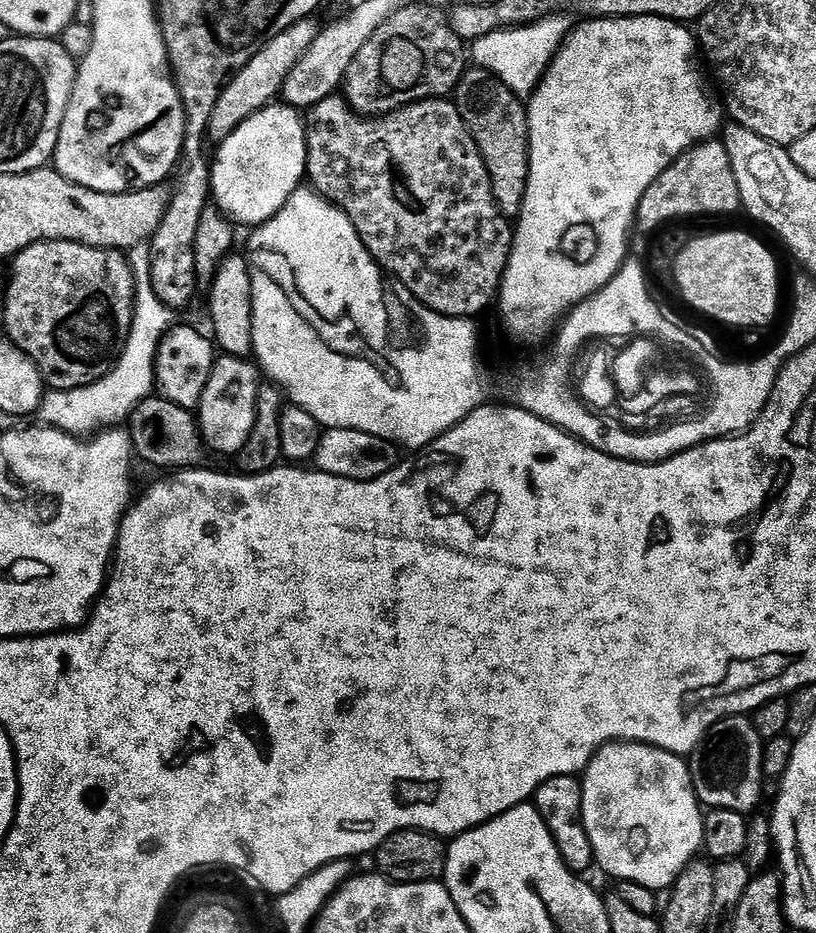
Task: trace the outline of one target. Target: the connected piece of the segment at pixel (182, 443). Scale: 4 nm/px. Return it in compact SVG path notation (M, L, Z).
M149 398L132 413L130 430L136 441L137 451L152 464L168 470L192 470L197 467L200 455L204 452L204 440L200 437L200 428L191 411L167 398Z

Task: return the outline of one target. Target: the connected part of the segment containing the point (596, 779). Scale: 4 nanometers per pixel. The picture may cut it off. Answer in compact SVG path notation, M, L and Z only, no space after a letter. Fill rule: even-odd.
M613 742L607 744L604 748L601 748L600 751L596 753L596 757L593 758L590 763L588 763L588 767L582 776L582 783L584 785L584 825L588 830L588 837L592 843L592 855L594 857L595 863L597 865L601 864L601 866L604 867L610 875L617 876L617 881L627 882L630 884L641 884L647 888L654 888L657 890L663 890L663 888L665 888L665 890L671 889L673 885L675 885L676 880L684 873L685 868L687 868L689 864L693 863L693 861L697 859L696 851L701 851L701 849L704 848L705 813L702 811L700 797L697 796L696 789L692 783L692 773L690 771L689 765L687 763L684 765L684 763L685 761L681 759L681 757L677 756L675 752L663 752L661 748L654 748L651 744L634 744L631 742Z

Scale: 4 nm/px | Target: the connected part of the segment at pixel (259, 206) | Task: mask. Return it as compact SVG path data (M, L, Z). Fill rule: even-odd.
M273 102L268 107L263 108L260 112L255 112L246 122L242 122L236 128L233 128L231 132L227 133L223 137L224 145L220 148L220 154L215 156L214 165L212 169L212 190L211 195L214 197L215 203L223 210L227 212L237 225L244 226L244 224L252 224L251 226L259 226L267 222L272 216L277 216L279 212L286 206L286 202L295 194L296 191L305 183L306 173L308 171L308 162L310 159L310 132L306 127L304 128L304 120L299 111L293 108L291 104L287 102Z

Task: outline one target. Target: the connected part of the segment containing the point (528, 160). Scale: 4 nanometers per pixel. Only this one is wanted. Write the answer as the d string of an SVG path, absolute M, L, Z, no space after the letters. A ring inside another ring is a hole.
M488 78L485 84L477 86L472 109L466 112L468 127L490 173L496 204L509 218L523 213L532 179L532 128L528 125L529 109L524 103L501 80Z

